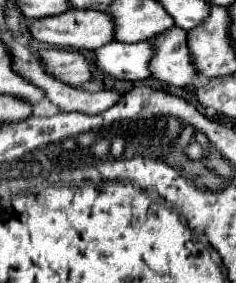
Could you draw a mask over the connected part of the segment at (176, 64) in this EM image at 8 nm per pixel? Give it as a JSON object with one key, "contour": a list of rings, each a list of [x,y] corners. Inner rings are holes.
{"contour":[[[173,27],[157,37],[157,55],[153,57],[153,77],[167,85],[189,87],[197,77],[197,67],[187,47],[187,31]]]}

